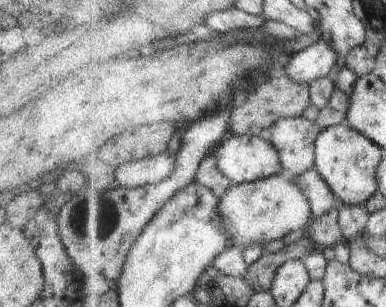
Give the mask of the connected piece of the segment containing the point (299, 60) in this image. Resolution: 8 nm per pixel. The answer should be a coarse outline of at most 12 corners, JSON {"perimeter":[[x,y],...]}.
{"perimeter":[[322,39],[291,55],[284,71],[312,84],[329,77],[339,52]]}

